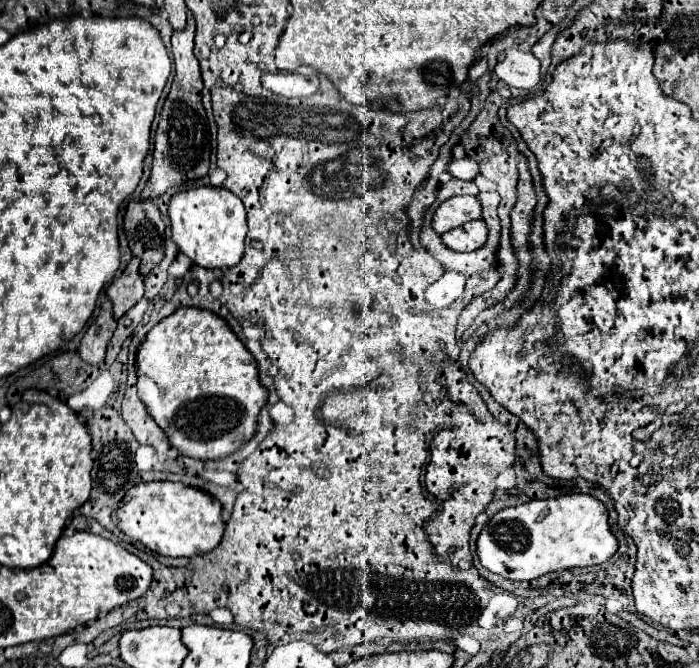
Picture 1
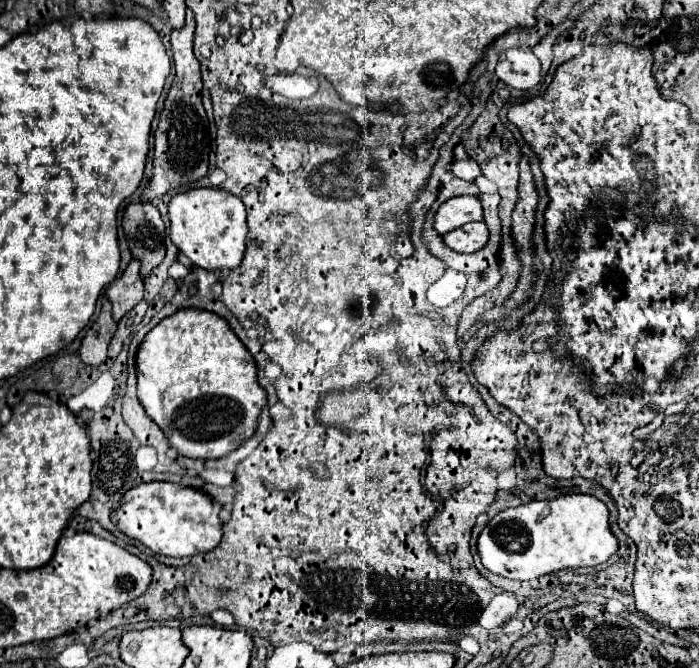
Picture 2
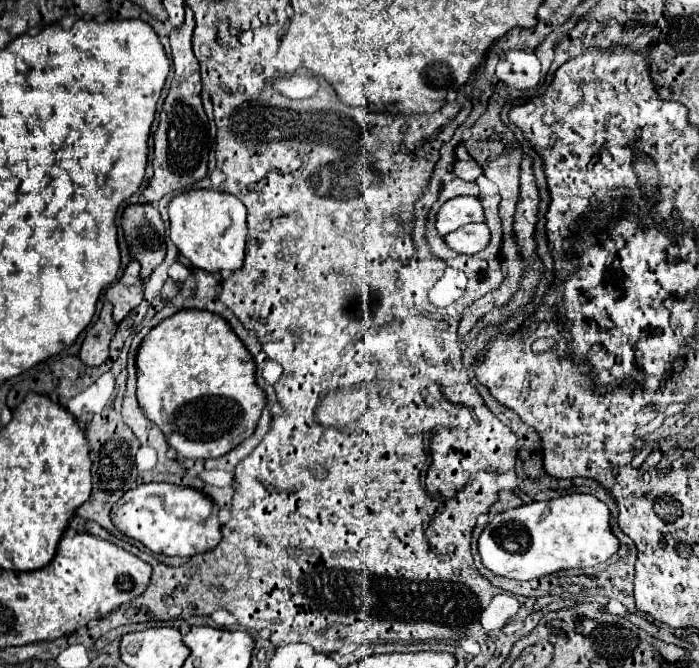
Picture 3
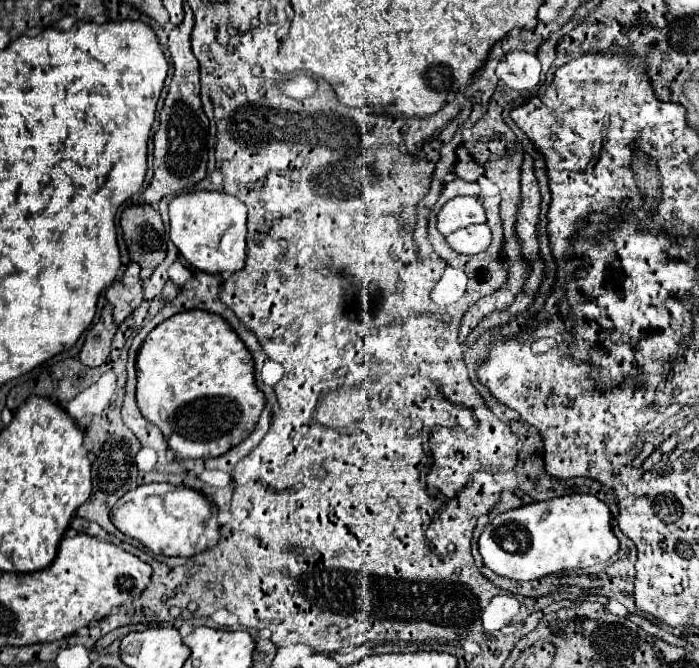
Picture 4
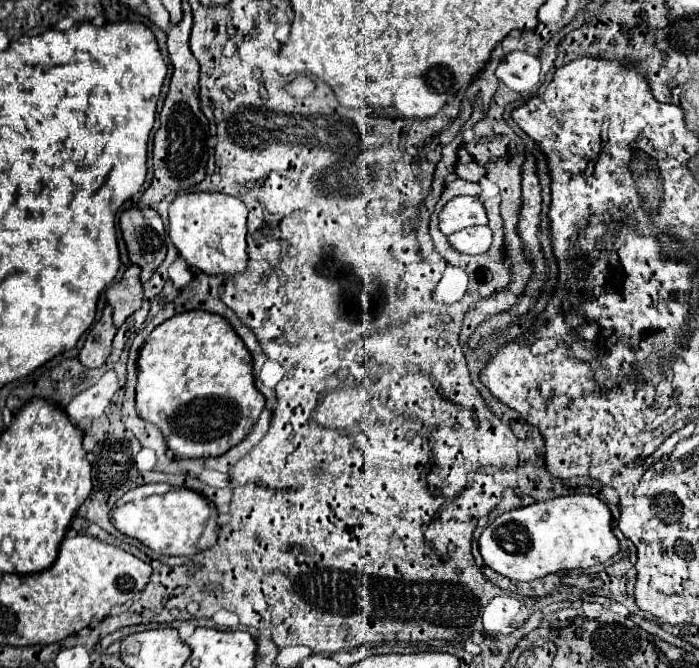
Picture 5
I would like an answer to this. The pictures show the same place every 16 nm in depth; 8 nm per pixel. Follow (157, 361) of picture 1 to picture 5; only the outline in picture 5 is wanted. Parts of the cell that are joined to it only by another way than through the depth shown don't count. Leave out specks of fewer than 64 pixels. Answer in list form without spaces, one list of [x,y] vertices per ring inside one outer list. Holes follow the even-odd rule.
[[[206,310],[176,314],[160,324],[140,350],[136,410],[162,432],[176,458],[222,456],[246,438],[264,402],[254,386],[248,348],[218,314]]]

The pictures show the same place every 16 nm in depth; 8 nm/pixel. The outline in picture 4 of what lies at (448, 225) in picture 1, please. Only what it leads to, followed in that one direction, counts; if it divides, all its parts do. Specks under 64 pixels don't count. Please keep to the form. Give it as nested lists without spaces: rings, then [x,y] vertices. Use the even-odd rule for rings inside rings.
[[[458,196],[448,200],[440,214],[438,214],[438,230],[448,236],[460,228],[466,228],[468,224],[486,224],[484,206],[478,198],[472,196]]]

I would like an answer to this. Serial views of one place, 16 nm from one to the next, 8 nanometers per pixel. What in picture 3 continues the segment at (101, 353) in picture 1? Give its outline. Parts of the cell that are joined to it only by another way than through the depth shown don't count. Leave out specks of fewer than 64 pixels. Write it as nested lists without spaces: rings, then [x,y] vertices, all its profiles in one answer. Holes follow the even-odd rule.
[[[104,302],[104,308],[100,312],[100,318],[96,324],[92,324],[86,332],[84,344],[80,348],[80,360],[86,366],[100,366],[108,360],[110,352],[110,340],[116,334],[116,324],[112,320],[112,304]]]

